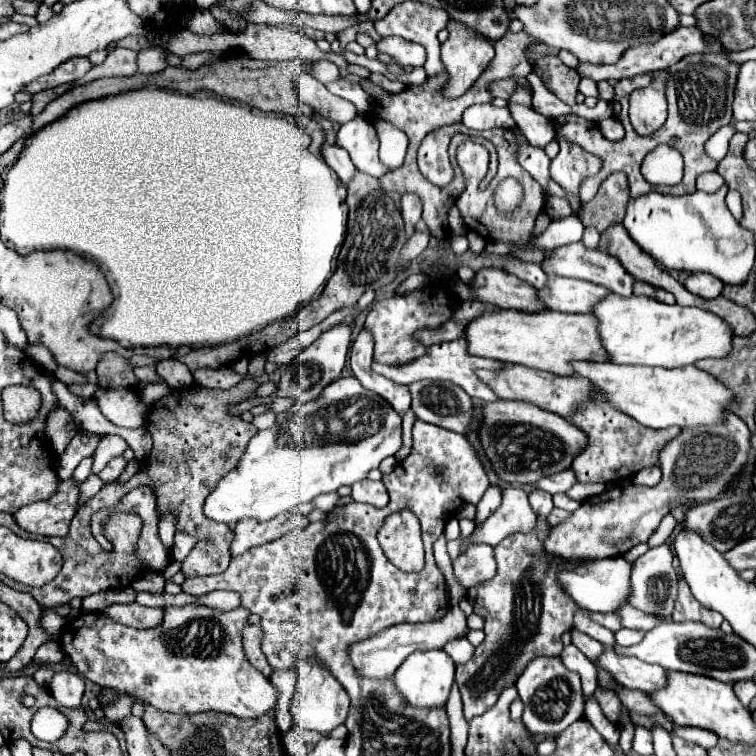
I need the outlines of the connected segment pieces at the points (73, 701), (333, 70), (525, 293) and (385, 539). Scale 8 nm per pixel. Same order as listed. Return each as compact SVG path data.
M60 670L54 674L50 682L50 694L62 704L62 706L80 706L82 694L84 694L84 680L68 670Z
M318 60L318 62L314 62L310 74L312 74L316 80L328 84L328 82L340 78L340 68L338 68L336 64L328 62L328 60Z
M486 268L486 280L482 274L476 276L474 284L476 300L490 302L498 308L506 310L520 310L520 312L542 312L546 310L540 300L536 300L536 288L532 284L522 284L520 278L510 276L498 268Z
M400 510L388 516L378 532L378 540L388 560L400 570L418 572L424 568L420 522L410 510Z

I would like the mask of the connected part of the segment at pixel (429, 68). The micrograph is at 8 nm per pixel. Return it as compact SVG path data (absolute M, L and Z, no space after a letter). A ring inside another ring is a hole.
M404 2L404 4L396 4L396 8L392 8L384 18L374 22L374 28L380 36L402 36L404 40L412 40L422 44L428 54L424 70L426 76L438 76L440 72L444 72L444 64L440 60L440 42L436 38L436 34L446 28L450 16L446 12L442 12L442 8L428 8L428 4L420 4L420 2Z

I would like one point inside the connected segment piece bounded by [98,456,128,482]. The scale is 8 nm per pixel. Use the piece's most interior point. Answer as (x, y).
(112, 470)

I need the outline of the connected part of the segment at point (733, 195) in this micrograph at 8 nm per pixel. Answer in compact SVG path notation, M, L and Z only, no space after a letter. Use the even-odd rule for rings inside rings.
M728 190L728 194L726 194L726 206L728 206L728 210L732 212L732 216L736 220L742 218L742 202L740 202L740 194L736 190Z

